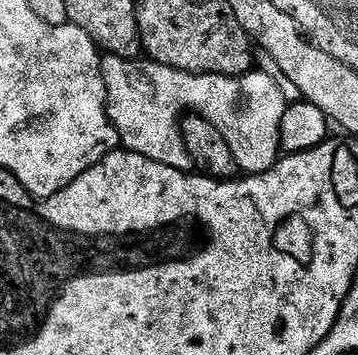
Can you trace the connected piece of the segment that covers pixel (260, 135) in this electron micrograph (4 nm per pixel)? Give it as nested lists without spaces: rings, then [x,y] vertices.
[[[111,55],[102,59],[101,69],[107,90],[105,105],[109,111],[109,120],[119,134],[125,132],[125,76],[129,76],[129,80],[133,80],[137,88],[145,88],[149,96],[157,96],[157,100],[169,100],[169,112],[173,112],[173,104],[183,104],[185,114],[207,118],[231,147],[232,157],[242,173],[265,173],[277,163],[281,154],[280,124],[289,100],[271,75],[260,70],[246,72],[241,76],[195,75],[154,64],[145,58],[124,60]]]

